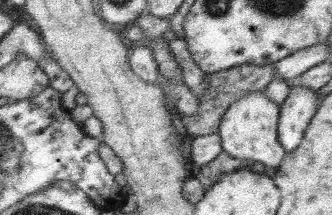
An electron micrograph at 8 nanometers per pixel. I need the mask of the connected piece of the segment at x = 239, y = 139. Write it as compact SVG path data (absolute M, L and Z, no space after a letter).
M250 92L234 102L224 114L220 124L219 136L222 149L231 157L240 160L246 165L245 160L253 163L260 162L272 170L281 167L286 152L278 141L279 107L268 101L262 92Z

